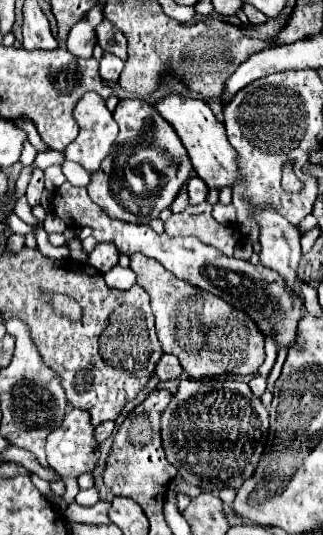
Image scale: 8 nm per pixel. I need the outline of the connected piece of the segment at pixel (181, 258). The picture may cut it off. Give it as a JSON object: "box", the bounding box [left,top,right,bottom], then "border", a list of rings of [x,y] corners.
{"box":[52,184,304,346],"border":[[[62,184],[56,190],[56,198],[52,202],[52,210],[54,214],[66,222],[69,226],[90,226],[94,232],[94,238],[98,242],[112,242],[116,244],[120,254],[144,254],[150,256],[158,262],[162,262],[162,266],[166,270],[170,270],[174,276],[202,288],[208,290],[220,298],[224,298],[230,306],[234,306],[236,310],[246,312],[256,326],[262,330],[264,336],[276,336],[280,346],[294,346],[296,336],[298,336],[298,322],[304,316],[302,308],[304,308],[304,300],[298,294],[298,302],[294,302],[294,298],[290,298],[290,290],[286,290],[286,284],[282,282],[282,278],[278,278],[278,274],[274,274],[274,270],[258,264],[250,264],[250,260],[240,260],[234,256],[226,256],[220,250],[214,250],[212,246],[202,244],[198,238],[172,238],[168,234],[156,234],[154,230],[150,230],[150,226],[146,224],[128,224],[128,222],[118,222],[108,218],[88,196],[86,190],[76,188],[72,184]]]}

